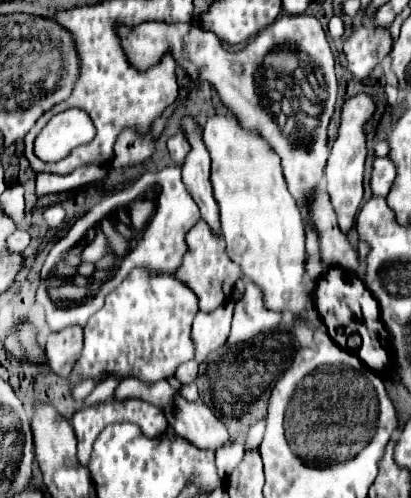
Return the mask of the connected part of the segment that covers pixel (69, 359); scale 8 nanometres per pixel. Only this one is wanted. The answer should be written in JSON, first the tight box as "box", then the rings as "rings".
{"box":[45,326,83,378],"rings":[[[69,326],[67,330],[49,334],[45,344],[45,354],[49,360],[51,372],[67,378],[69,370],[73,370],[73,362],[81,358],[81,342],[83,342],[81,326]]]}

